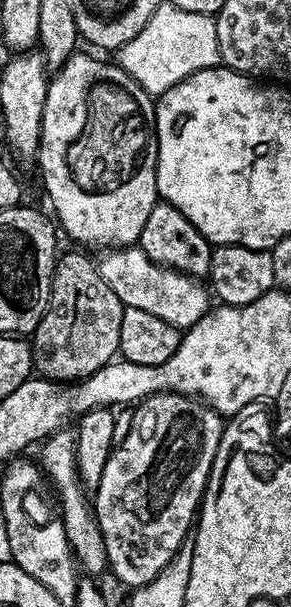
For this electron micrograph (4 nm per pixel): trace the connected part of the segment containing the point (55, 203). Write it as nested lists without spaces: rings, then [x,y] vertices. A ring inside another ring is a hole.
[[[83,51],[72,54],[72,58],[60,69],[55,70],[54,76],[48,82],[46,91],[46,107],[42,111],[42,135],[40,136],[40,152],[38,166],[40,177],[44,180],[44,189],[52,200],[51,212],[56,212],[55,220],[59,228],[64,229],[77,241],[77,246],[108,245],[109,250],[122,249],[125,246],[135,246],[142,235],[142,227],[146,227],[146,218],[156,205],[158,194],[156,191],[156,160],[158,159],[158,139],[156,138],[156,106],[153,94],[147,93],[139,83],[130,76],[119,64],[99,61],[96,57],[87,57]]]

